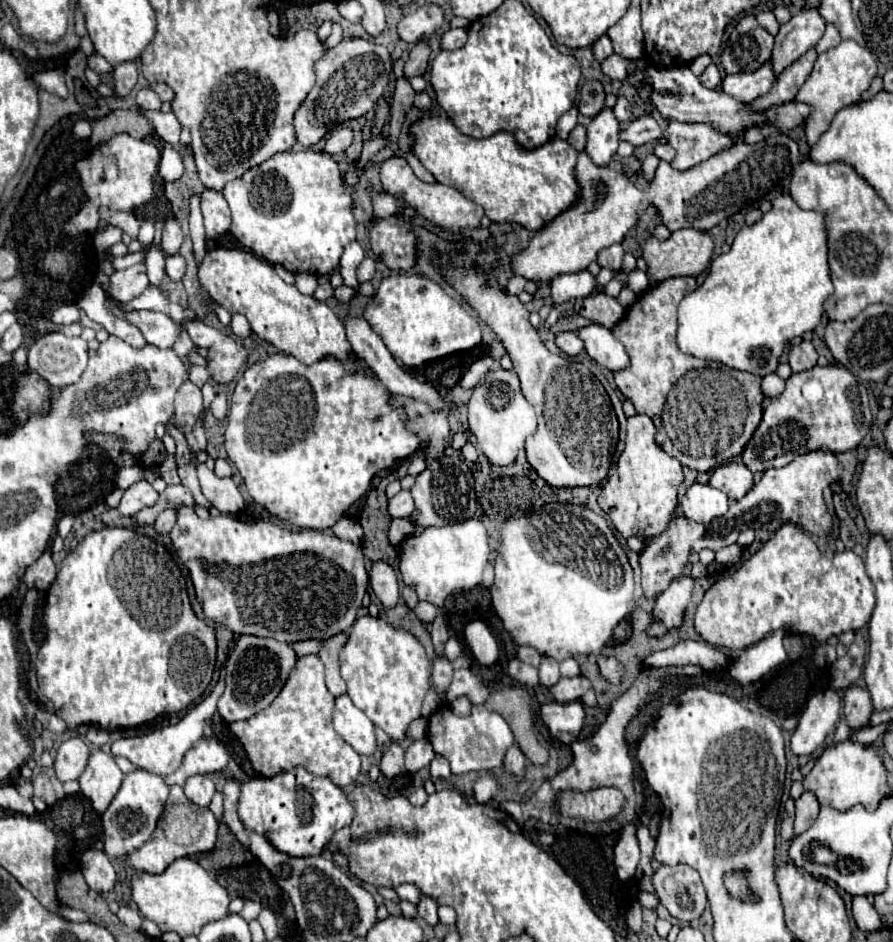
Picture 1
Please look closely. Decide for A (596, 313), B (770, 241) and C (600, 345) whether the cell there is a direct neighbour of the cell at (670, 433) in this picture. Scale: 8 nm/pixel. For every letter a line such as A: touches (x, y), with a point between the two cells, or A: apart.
A: touches (620, 319)
B: touches (699, 356)
C: touches (624, 350)

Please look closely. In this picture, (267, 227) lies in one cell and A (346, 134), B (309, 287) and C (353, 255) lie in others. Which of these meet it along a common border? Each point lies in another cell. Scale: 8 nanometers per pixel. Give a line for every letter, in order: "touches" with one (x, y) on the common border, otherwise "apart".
A: touches (328, 153)
B: touches (307, 272)
C: touches (343, 250)

